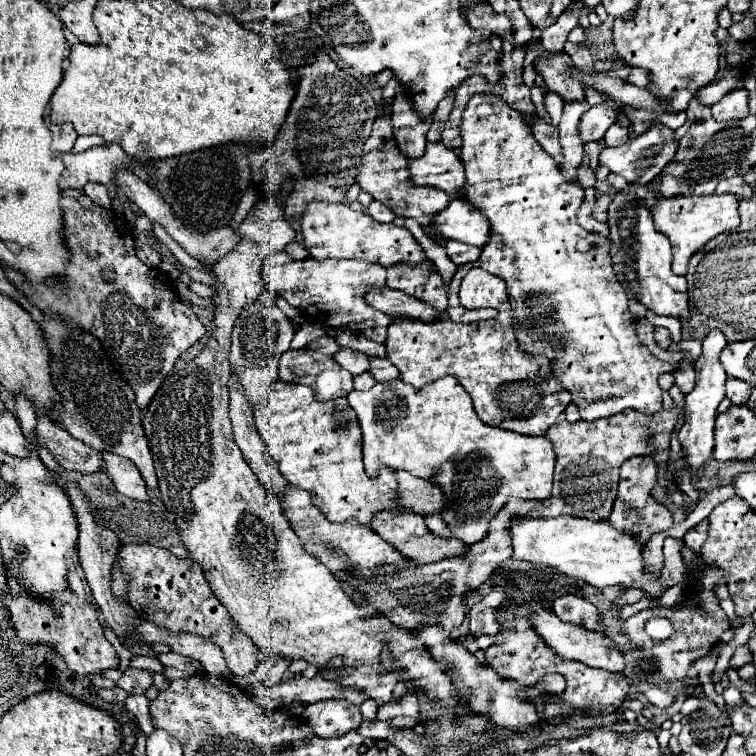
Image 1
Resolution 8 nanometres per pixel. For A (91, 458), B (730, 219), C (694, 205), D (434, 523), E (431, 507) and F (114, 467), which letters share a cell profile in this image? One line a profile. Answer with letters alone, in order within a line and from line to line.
A
B C
D
E
F

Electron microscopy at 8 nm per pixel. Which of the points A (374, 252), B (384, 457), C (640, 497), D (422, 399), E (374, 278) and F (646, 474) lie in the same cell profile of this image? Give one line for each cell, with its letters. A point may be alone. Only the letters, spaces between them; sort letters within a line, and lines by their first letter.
A
B D
C F
E

